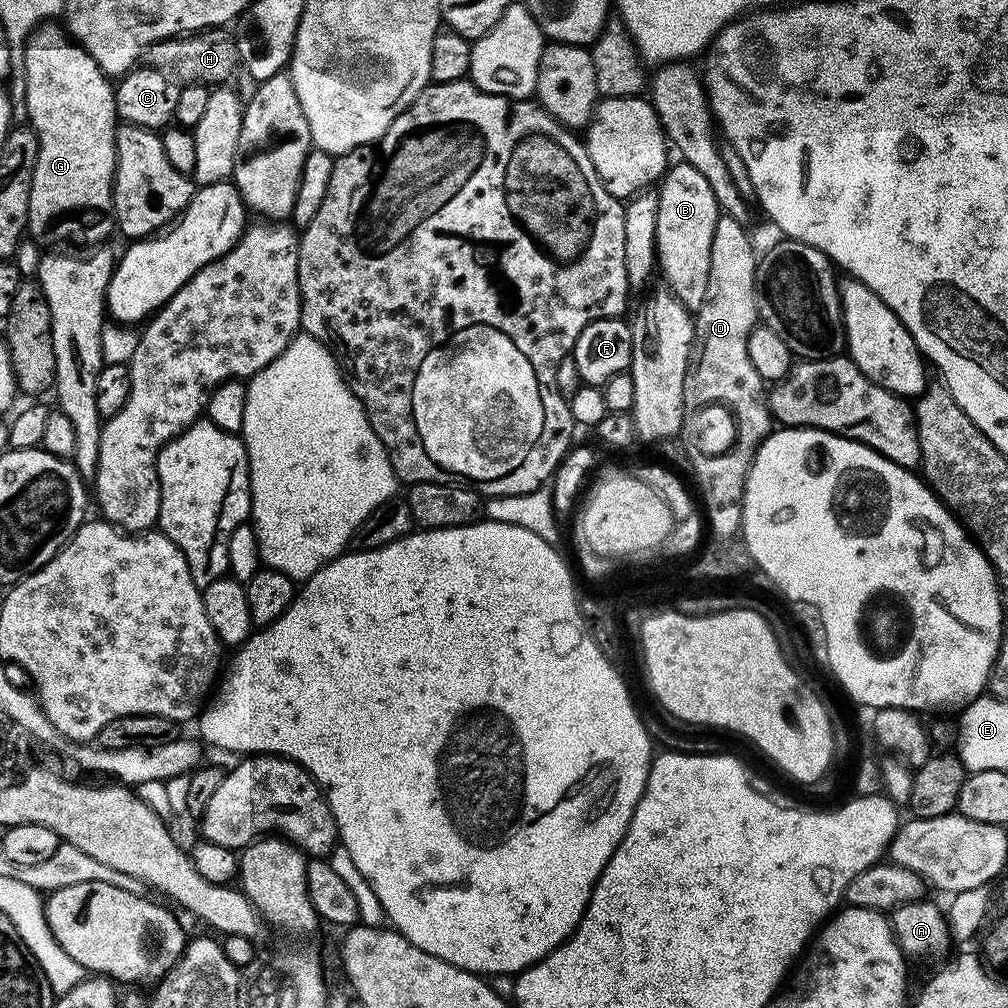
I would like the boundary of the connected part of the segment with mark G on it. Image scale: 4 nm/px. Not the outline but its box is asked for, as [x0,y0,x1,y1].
[25,22,116,242]

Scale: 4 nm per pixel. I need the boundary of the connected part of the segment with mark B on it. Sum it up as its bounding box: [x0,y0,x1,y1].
[656,162,722,310]

